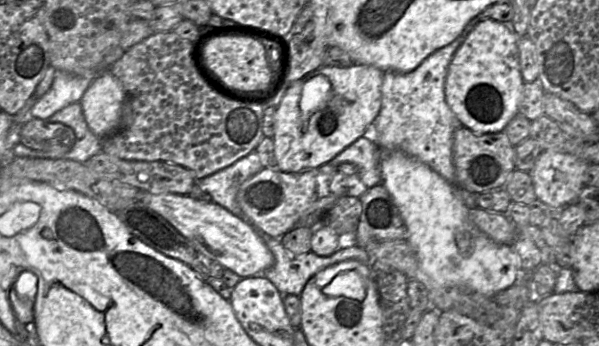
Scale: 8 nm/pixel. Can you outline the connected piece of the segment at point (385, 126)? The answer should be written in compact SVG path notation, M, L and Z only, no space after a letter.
M462 31L453 42L433 52L411 72L384 72L380 112L370 127L371 140L381 150L400 151L426 164L452 185L454 195L467 208L473 209L477 208L477 194L458 186L453 164L453 135L462 124L445 99L449 64L468 34L469 31Z

